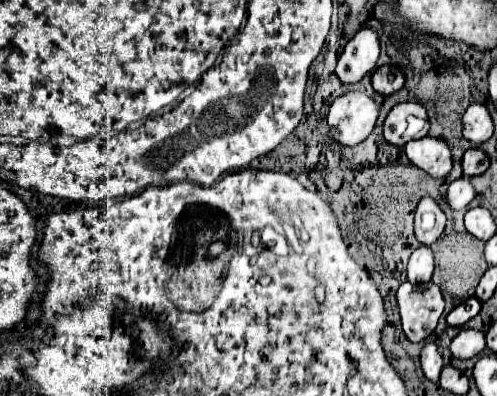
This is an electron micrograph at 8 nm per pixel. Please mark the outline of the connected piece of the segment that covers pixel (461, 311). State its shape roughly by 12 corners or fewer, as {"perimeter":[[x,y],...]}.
{"perimeter":[[475,297],[463,301],[447,315],[447,325],[463,327],[481,309]]}

